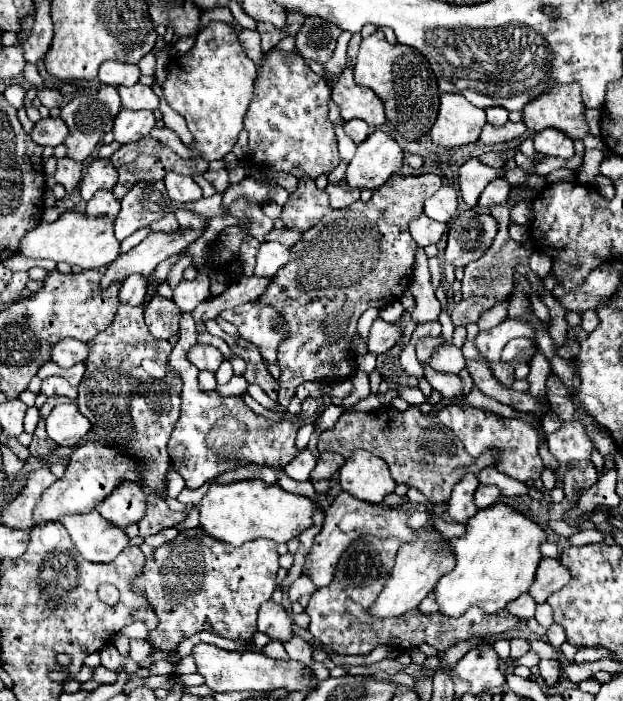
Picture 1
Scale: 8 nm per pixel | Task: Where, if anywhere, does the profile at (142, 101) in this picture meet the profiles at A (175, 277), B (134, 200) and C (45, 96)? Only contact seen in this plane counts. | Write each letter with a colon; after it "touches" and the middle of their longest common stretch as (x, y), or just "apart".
A: apart
B: apart
C: apart

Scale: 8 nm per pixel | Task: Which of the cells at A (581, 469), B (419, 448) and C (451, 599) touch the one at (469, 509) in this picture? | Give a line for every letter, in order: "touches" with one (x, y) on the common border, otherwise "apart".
A: apart
B: touches (458, 482)
C: touches (471, 516)

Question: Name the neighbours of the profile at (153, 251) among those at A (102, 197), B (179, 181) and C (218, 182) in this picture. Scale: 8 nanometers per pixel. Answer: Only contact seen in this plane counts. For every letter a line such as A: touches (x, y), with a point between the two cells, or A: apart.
A: apart
B: apart
C: apart

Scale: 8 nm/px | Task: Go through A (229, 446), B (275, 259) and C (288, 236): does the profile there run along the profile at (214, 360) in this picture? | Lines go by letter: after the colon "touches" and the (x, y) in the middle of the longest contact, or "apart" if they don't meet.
A: touches (189, 360)
B: apart
C: apart

